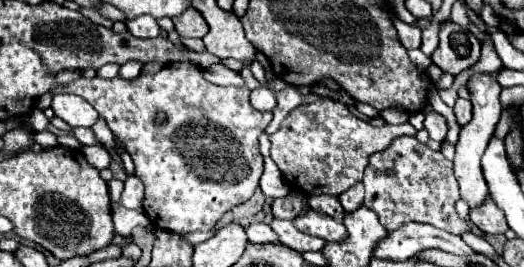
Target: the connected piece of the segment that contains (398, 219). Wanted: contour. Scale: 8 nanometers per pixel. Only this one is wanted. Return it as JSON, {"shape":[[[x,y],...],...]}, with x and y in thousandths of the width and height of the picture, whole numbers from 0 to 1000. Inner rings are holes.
{"shape":[[[760,513],[737,566],[710,581],[706,618],[695,640],[695,700],[702,753],[695,768],[721,805],[725,835],[740,865],[752,865],[782,828],[817,835],[863,880],[901,865],[866,775],[878,723],[863,640],[863,603],[855,603],[840,566],[824,566],[794,513]]]}

